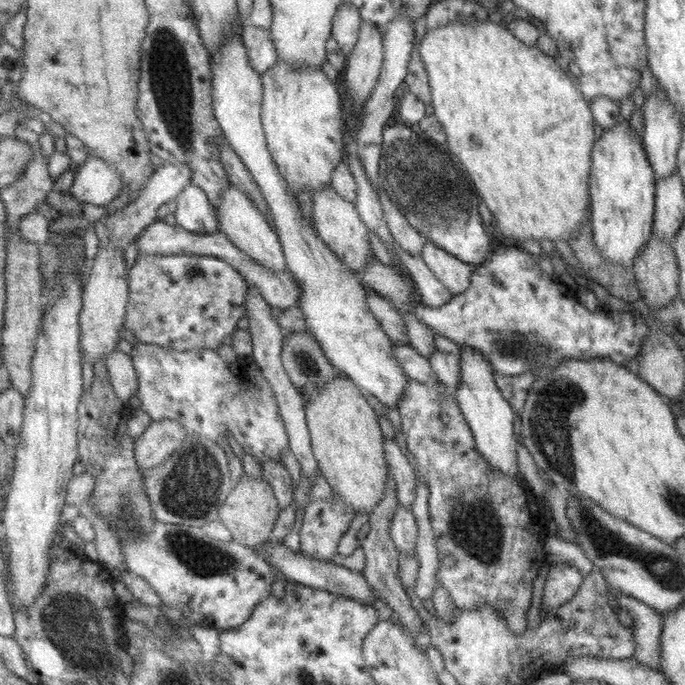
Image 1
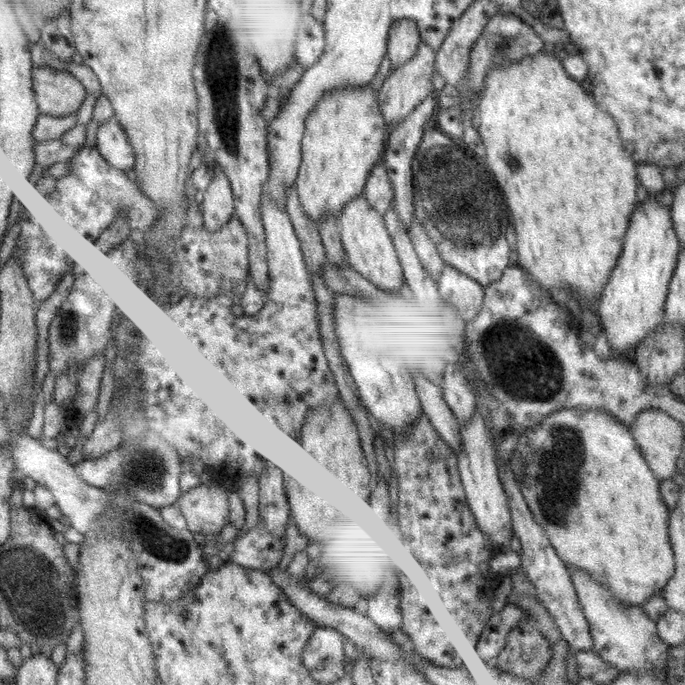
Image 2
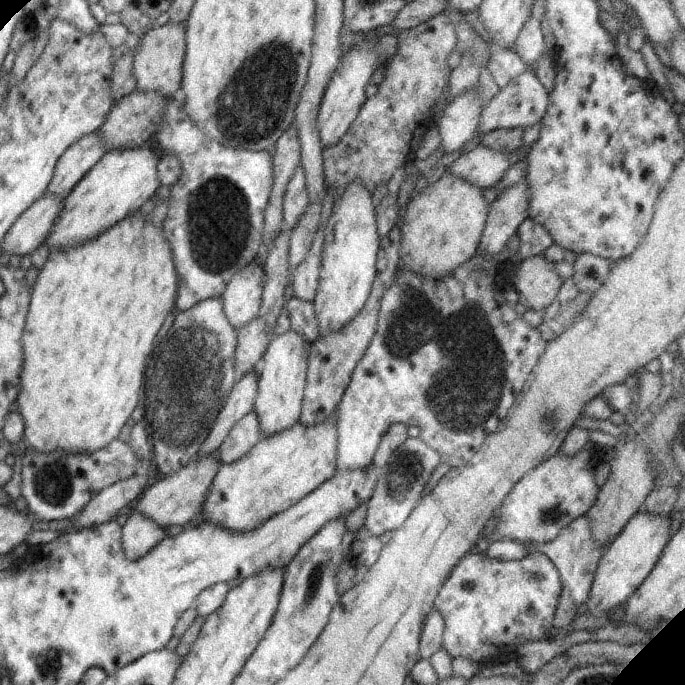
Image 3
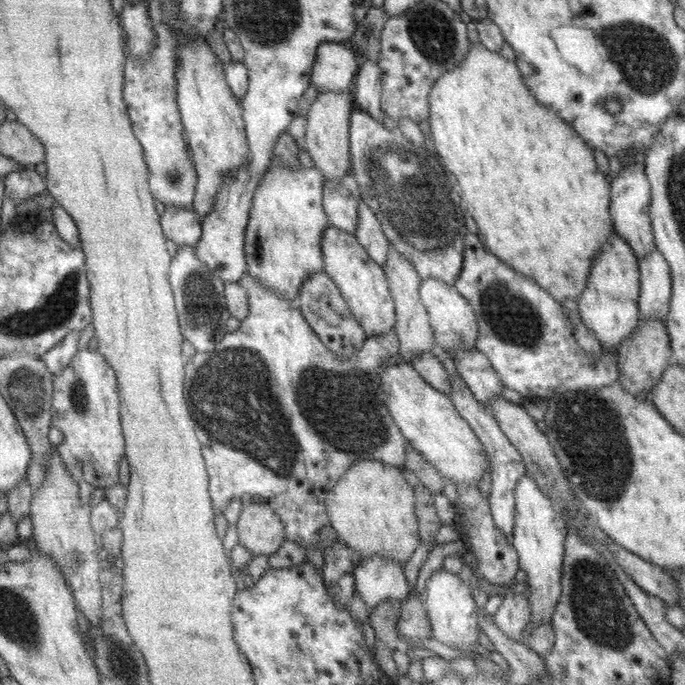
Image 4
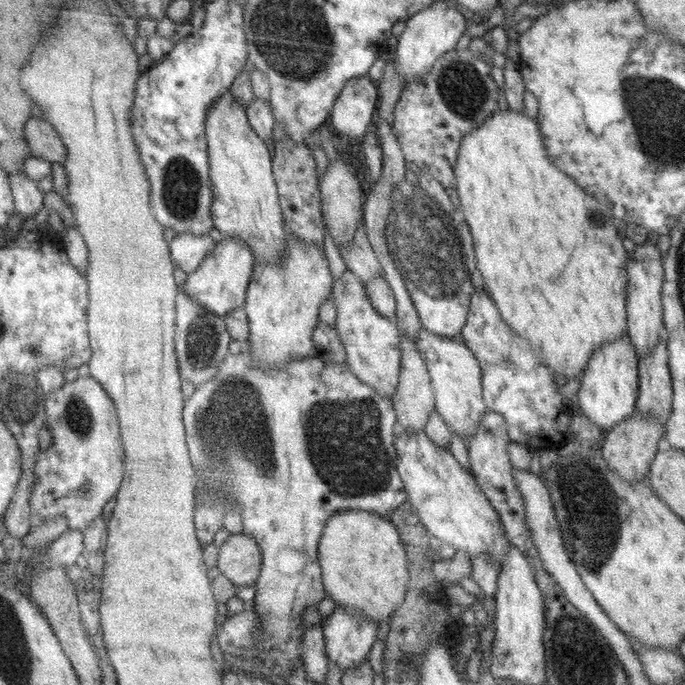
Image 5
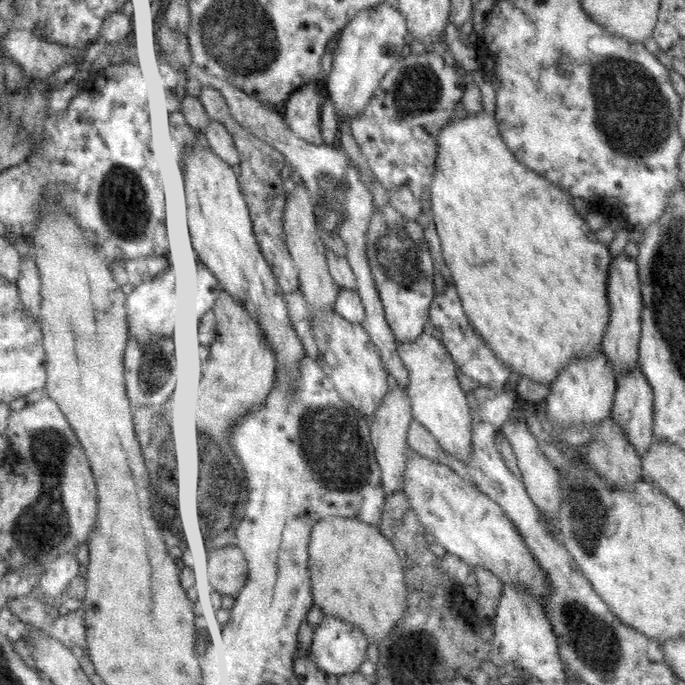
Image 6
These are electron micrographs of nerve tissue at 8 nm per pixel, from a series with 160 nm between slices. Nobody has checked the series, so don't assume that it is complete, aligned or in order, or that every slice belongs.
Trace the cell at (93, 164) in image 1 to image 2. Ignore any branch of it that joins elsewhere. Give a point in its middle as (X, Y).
(113, 142)

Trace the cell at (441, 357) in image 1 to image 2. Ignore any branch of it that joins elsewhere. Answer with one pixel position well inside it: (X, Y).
(457, 394)

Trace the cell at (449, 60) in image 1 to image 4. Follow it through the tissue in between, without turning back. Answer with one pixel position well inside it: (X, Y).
(530, 182)

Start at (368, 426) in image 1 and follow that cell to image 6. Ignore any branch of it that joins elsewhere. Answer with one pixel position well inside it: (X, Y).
(356, 577)

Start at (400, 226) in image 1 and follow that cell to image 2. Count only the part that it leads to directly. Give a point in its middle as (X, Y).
(430, 258)

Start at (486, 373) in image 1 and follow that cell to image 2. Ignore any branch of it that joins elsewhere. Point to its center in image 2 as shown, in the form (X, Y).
(476, 465)

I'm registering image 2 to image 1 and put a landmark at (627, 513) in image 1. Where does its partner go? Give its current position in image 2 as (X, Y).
(597, 551)

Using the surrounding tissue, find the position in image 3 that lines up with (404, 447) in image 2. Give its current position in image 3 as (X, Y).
(362, 221)

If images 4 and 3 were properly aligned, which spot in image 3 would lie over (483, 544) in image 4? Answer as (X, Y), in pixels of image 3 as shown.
(411, 100)

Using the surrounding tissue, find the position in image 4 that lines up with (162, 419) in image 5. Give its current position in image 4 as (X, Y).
(165, 403)

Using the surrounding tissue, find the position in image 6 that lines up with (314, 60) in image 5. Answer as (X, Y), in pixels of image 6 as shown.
(268, 59)

